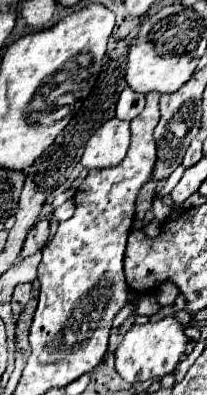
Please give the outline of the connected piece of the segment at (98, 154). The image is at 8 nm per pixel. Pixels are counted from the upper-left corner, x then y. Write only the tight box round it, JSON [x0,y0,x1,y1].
[81,117,129,169]

